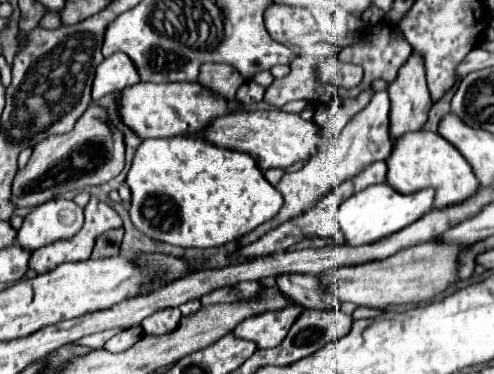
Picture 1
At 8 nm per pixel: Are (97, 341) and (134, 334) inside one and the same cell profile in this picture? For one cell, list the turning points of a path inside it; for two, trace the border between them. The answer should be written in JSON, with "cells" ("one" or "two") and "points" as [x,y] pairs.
{"cells":"two","points":[[104,348],[105,343],[109,339],[111,339],[111,337],[114,337],[117,333],[124,331],[124,328]]}

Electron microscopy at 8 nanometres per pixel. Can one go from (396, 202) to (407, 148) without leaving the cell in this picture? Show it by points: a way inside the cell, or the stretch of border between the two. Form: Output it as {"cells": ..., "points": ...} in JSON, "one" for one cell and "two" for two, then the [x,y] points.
{"cells":"two","points":[[386,182],[395,191],[405,195],[410,195],[426,188],[433,188],[434,201],[432,208]]}

